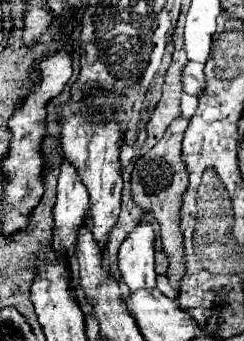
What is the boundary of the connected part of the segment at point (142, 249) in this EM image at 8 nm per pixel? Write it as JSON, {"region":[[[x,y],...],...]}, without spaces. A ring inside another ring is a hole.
{"region":[[[139,221],[119,247],[119,271],[129,291],[139,287],[155,287],[155,229],[149,221]]]}

